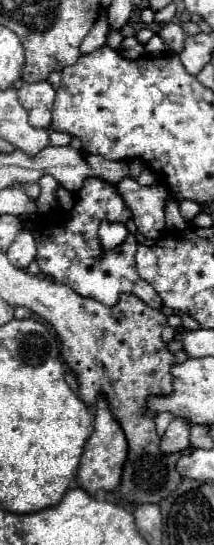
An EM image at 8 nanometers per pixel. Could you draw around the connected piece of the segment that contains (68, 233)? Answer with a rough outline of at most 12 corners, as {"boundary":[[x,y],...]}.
{"boundary":[[87,178],[73,216],[33,230],[41,272],[115,306],[161,310],[125,240],[99,260],[103,220],[131,218],[113,186]]}

